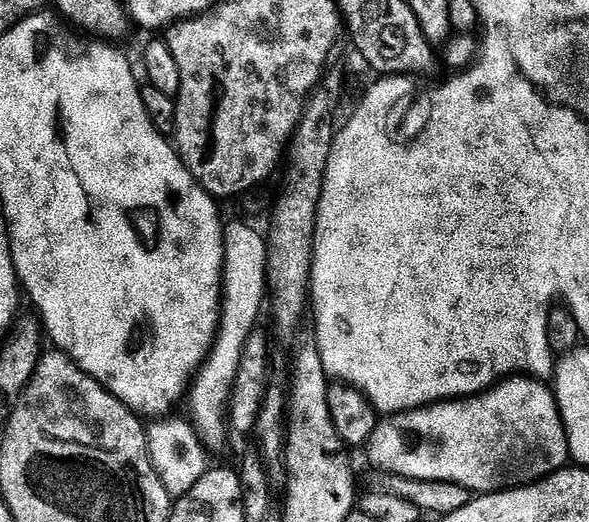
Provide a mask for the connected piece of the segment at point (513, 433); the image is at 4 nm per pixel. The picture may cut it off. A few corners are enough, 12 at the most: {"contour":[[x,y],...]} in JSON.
{"contour":[[517,374],[377,423],[393,477],[472,494],[570,460],[553,389]]}

